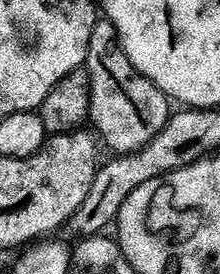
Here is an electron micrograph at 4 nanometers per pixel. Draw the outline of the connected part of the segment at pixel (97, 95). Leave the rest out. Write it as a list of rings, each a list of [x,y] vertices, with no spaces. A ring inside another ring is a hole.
[[[117,37],[105,39],[101,47],[89,47],[87,60],[91,93],[89,119],[91,124],[93,123],[92,130],[96,132],[104,146],[106,143],[113,150],[111,152],[117,155],[127,155],[141,150],[160,133],[158,127],[153,127],[153,115],[149,115],[149,111],[157,111],[157,115],[161,115],[161,101],[167,97],[150,79],[140,75],[135,65],[129,67],[129,79],[125,79],[125,75],[117,79],[117,75],[109,71],[109,59],[113,59],[113,55],[118,55],[121,51]],[[137,103],[141,103],[141,111],[137,111]],[[145,103],[153,103],[153,107],[145,111]]]

